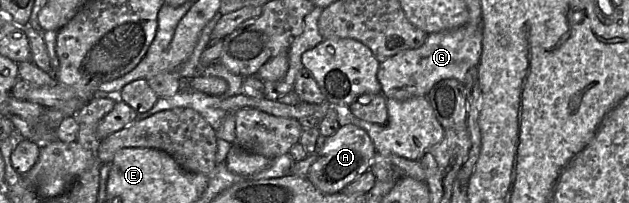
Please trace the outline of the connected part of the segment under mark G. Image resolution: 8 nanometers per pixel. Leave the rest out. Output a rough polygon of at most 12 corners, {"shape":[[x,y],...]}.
{"shape":[[481,26],[429,33],[379,64],[386,98],[464,84],[482,54]]}

